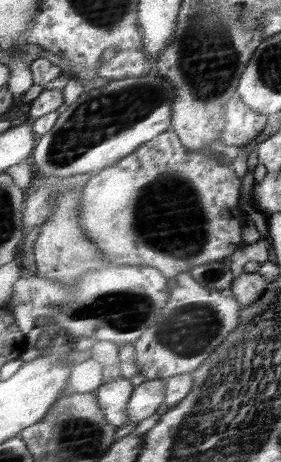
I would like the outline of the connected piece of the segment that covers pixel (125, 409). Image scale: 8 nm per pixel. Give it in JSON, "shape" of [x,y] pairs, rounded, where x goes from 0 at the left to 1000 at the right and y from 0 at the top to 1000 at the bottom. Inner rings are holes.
{"shape":[[[456,818],[395,825],[342,851],[384,911],[441,931],[441,918],[466,913],[466,866],[488,844],[484,831]]]}

